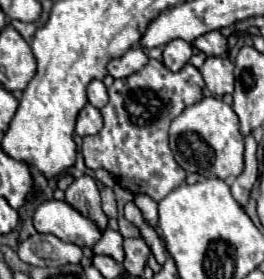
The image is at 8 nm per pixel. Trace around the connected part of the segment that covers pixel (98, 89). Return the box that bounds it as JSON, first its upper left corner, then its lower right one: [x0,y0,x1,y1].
[87,79,109,109]

